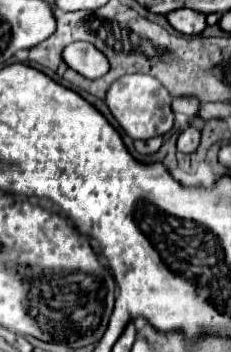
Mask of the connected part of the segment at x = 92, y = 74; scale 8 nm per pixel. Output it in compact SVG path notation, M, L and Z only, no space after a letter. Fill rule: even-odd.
M89 42L69 44L67 50L63 52L63 58L69 64L69 68L73 68L75 72L79 72L81 76L85 76L89 80L101 78L109 72L107 56Z

